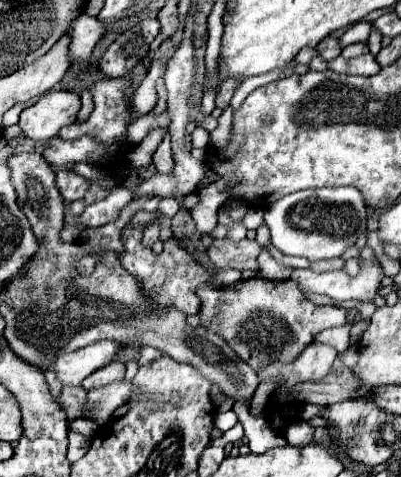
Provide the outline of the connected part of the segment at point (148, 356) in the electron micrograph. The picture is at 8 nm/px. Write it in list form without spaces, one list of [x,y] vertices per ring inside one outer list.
[[[142,347],[142,353],[140,353],[140,359],[138,359],[138,365],[146,365],[146,363],[152,363],[156,359],[162,357],[162,351],[154,349],[154,347]]]

